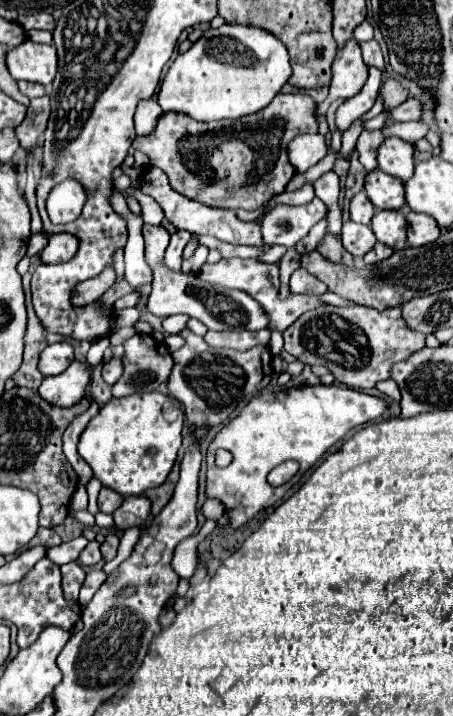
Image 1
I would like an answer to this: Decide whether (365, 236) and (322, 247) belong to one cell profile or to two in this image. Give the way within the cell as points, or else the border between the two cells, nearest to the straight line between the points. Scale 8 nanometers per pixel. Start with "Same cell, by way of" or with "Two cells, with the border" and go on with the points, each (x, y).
Two cells, with the border (341, 235), (342, 244), (344, 245), (344, 248), (350, 254), (352, 254), (352, 256), (354, 256), (357, 261)

